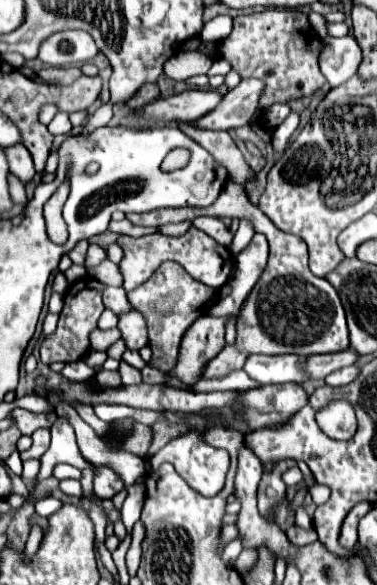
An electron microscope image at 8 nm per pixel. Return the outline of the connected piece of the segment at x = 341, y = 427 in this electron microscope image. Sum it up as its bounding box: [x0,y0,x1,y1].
[317,400,357,440]

